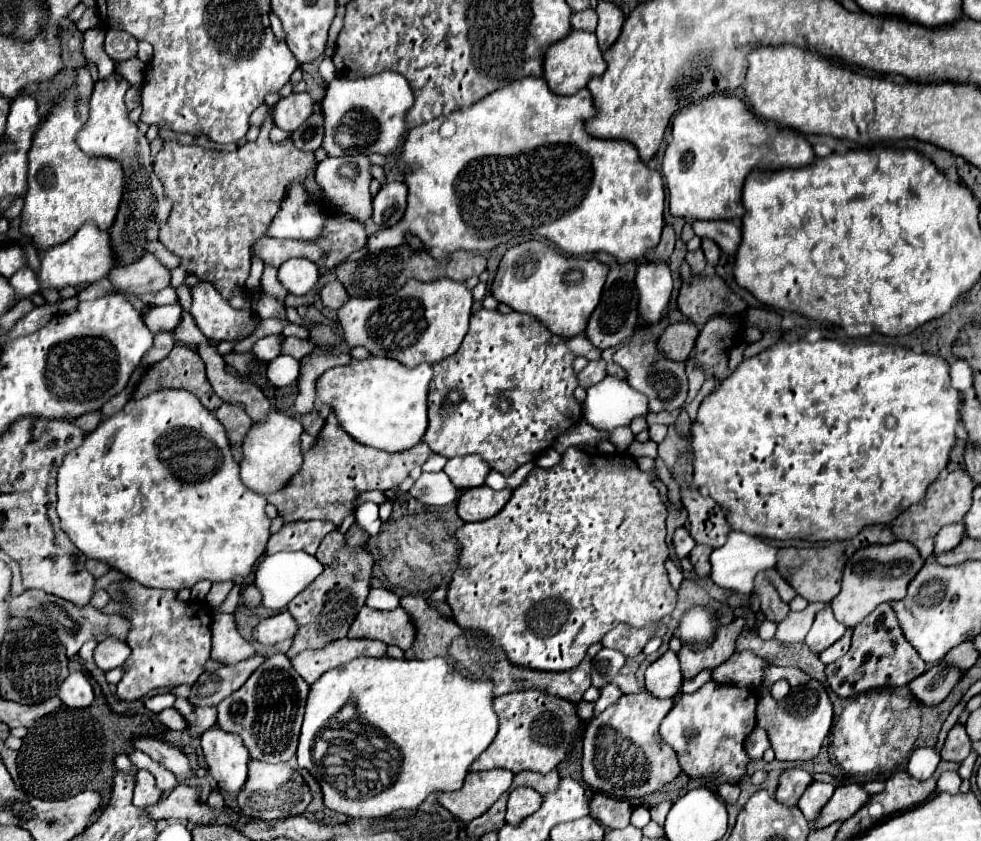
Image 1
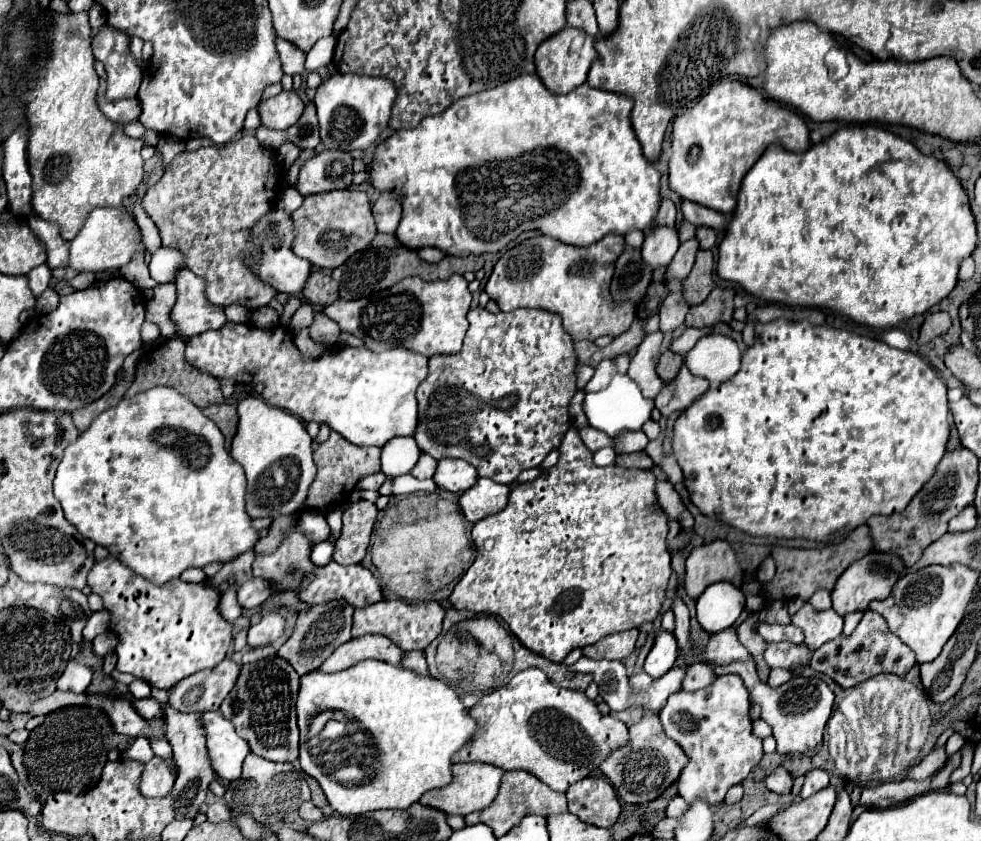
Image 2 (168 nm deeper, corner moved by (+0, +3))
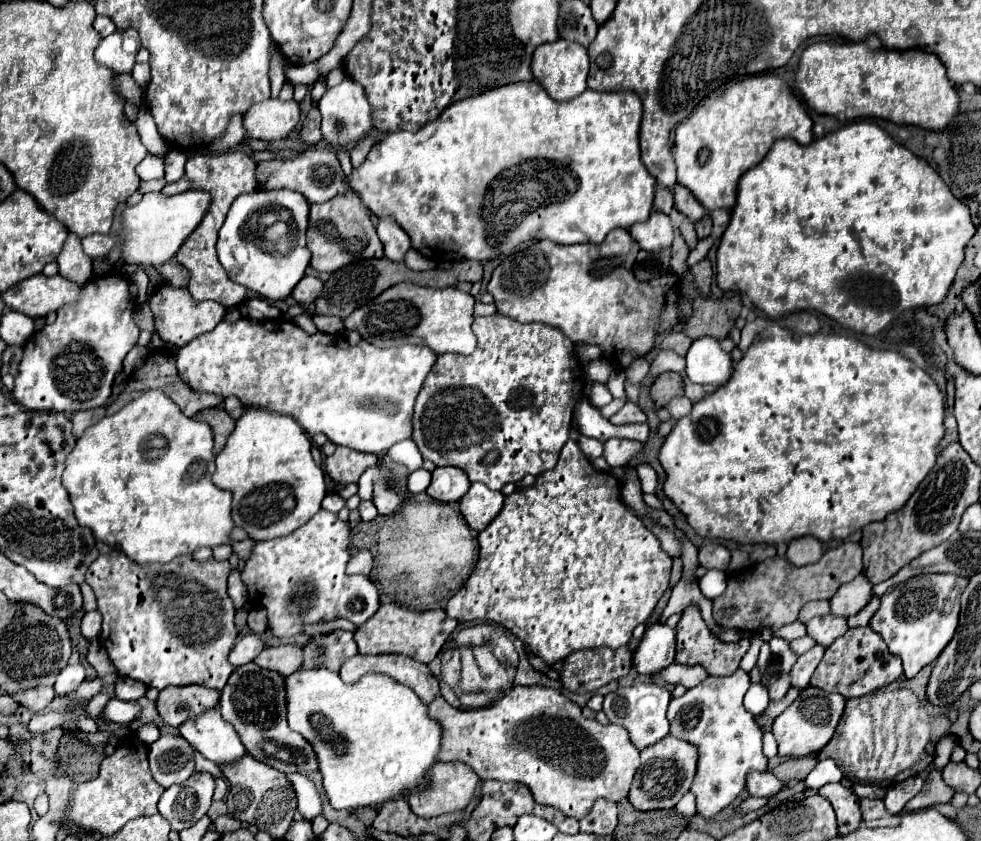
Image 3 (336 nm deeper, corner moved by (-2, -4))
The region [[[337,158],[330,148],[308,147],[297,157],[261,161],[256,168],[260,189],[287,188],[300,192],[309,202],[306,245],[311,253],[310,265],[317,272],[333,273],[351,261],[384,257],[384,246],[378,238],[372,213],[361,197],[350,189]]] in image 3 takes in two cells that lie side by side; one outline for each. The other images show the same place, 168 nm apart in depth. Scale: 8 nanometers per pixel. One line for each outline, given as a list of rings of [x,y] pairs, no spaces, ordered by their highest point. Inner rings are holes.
[[[308,147],[307,150],[292,159],[272,159],[257,163],[256,177],[260,189],[287,188],[300,192],[309,204],[323,204],[335,196],[347,193],[350,189],[347,177],[341,170],[341,164],[337,158],[336,152],[330,148]]]
[[[353,189],[323,204],[310,204],[306,245],[311,253],[310,265],[317,272],[333,273],[351,261],[384,257],[372,213]]]

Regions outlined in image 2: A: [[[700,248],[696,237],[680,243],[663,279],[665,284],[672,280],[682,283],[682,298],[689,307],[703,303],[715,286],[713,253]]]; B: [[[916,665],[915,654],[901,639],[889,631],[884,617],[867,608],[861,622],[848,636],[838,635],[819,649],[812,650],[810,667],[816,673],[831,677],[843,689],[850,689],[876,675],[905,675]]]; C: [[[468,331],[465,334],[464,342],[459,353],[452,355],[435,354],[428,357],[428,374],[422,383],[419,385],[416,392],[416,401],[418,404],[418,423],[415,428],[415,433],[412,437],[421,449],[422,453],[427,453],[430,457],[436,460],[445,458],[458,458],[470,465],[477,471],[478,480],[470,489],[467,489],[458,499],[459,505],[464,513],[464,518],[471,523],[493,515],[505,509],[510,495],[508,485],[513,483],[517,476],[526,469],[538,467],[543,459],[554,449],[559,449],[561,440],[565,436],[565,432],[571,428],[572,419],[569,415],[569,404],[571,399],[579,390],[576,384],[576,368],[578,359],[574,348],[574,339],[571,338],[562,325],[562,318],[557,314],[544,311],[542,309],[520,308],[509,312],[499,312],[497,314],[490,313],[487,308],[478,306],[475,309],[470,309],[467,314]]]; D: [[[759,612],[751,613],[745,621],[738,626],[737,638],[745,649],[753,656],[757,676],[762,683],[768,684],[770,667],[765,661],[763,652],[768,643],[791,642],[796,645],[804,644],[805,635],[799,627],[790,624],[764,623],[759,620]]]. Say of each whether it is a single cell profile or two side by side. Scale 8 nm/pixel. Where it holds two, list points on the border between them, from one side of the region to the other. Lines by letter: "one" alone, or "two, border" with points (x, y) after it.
A: two, border (699, 249), (695, 253), (696, 256), (692, 267), (682, 283)
B: one
C: two, border (478, 478), (492, 478), (496, 482), (507, 486)
D: two, border (759, 621), (755, 630), (767, 643)

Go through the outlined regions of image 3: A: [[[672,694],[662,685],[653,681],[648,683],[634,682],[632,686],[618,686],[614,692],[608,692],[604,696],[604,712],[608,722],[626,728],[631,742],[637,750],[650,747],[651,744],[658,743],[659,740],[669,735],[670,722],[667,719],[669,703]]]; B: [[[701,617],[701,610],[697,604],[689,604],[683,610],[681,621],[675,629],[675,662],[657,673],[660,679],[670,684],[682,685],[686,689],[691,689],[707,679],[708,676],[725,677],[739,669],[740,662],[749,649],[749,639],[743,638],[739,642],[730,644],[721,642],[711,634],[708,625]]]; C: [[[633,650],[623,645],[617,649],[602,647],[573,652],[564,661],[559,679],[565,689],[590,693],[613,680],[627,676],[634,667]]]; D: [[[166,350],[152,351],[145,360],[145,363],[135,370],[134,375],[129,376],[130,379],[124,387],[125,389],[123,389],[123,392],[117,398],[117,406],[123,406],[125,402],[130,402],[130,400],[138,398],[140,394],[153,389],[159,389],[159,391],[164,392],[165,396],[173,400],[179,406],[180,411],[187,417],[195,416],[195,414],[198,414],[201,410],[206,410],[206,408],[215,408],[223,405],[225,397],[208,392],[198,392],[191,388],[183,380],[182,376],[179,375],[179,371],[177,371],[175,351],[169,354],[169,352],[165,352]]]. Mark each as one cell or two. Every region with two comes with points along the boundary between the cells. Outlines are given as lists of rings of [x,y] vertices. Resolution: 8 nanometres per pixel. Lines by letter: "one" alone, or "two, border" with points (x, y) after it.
A: one
B: two, border (675, 662), (686, 665), (699, 664), (708, 675)
C: one
D: one

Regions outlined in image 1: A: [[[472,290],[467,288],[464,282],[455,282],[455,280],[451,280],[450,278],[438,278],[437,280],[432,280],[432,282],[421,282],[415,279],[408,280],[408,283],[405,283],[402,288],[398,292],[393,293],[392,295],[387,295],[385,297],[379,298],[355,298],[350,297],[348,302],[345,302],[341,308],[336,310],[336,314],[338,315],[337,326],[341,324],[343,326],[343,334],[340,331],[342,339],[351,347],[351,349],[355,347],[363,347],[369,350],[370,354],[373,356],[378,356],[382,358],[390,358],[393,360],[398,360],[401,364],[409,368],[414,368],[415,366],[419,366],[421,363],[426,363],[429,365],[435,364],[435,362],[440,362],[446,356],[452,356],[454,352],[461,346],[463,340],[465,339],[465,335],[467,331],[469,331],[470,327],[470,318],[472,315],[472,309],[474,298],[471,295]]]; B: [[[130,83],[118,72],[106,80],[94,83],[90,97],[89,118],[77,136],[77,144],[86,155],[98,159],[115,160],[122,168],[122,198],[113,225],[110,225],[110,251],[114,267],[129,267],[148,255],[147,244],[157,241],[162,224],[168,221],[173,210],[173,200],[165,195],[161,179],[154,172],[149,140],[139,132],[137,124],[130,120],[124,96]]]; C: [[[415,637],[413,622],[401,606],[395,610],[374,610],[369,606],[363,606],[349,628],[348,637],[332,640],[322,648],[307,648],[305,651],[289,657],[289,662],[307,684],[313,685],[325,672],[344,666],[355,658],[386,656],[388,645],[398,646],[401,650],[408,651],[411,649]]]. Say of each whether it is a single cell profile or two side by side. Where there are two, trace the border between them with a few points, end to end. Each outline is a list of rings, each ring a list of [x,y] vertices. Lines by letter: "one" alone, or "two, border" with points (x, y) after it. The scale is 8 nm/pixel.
A: one
B: one
C: two, border (348, 637), (367, 637), (380, 640), (387, 645)

